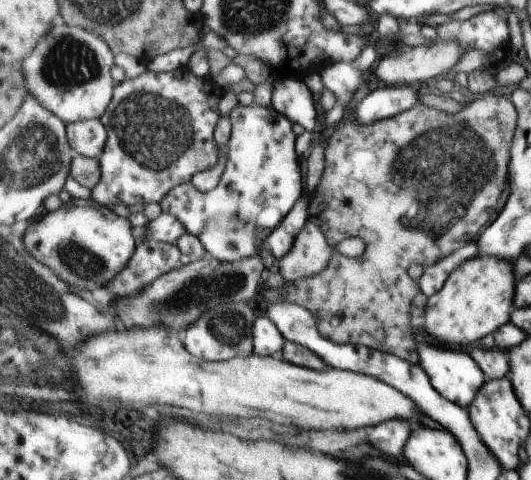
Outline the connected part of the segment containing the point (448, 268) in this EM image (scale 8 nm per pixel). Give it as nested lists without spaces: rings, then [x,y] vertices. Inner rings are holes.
[[[478,241],[469,242],[468,245],[456,250],[453,254],[450,254],[433,266],[420,270],[418,274],[422,292],[427,297],[437,294],[448,281],[449,275],[466,260],[476,257],[479,252]]]

